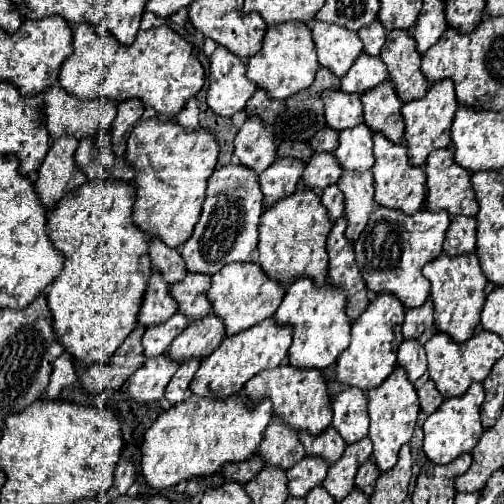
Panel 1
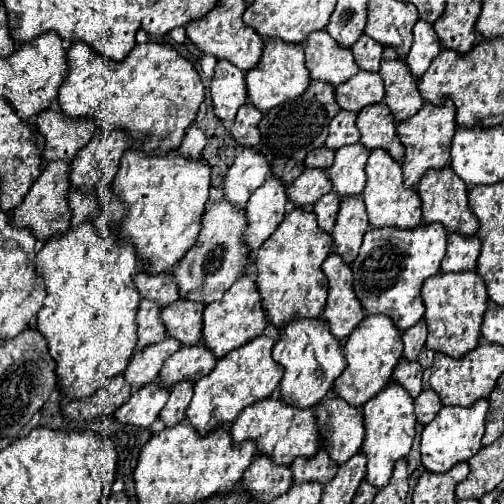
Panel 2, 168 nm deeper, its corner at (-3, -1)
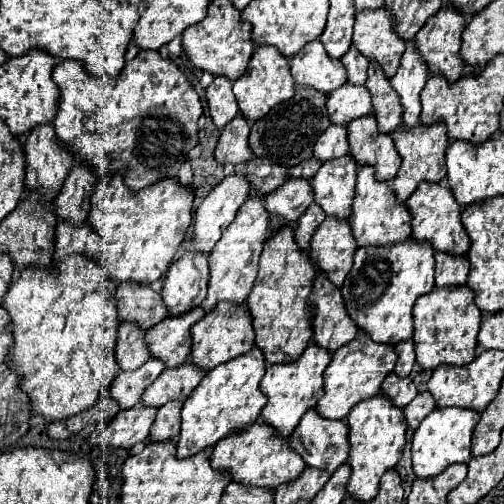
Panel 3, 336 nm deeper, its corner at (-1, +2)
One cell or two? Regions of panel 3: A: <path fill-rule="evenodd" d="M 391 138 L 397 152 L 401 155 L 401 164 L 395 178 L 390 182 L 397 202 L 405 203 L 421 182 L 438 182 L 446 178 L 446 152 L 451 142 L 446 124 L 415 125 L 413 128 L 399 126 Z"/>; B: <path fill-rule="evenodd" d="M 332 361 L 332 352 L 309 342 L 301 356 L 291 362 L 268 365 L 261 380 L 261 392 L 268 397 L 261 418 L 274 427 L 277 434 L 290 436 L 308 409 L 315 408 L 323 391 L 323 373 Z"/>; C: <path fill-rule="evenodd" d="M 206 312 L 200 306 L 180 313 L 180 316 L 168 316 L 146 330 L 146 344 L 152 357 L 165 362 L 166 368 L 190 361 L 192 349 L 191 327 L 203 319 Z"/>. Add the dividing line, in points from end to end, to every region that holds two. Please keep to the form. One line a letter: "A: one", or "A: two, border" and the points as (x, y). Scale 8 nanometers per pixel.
A: one
B: one
C: one

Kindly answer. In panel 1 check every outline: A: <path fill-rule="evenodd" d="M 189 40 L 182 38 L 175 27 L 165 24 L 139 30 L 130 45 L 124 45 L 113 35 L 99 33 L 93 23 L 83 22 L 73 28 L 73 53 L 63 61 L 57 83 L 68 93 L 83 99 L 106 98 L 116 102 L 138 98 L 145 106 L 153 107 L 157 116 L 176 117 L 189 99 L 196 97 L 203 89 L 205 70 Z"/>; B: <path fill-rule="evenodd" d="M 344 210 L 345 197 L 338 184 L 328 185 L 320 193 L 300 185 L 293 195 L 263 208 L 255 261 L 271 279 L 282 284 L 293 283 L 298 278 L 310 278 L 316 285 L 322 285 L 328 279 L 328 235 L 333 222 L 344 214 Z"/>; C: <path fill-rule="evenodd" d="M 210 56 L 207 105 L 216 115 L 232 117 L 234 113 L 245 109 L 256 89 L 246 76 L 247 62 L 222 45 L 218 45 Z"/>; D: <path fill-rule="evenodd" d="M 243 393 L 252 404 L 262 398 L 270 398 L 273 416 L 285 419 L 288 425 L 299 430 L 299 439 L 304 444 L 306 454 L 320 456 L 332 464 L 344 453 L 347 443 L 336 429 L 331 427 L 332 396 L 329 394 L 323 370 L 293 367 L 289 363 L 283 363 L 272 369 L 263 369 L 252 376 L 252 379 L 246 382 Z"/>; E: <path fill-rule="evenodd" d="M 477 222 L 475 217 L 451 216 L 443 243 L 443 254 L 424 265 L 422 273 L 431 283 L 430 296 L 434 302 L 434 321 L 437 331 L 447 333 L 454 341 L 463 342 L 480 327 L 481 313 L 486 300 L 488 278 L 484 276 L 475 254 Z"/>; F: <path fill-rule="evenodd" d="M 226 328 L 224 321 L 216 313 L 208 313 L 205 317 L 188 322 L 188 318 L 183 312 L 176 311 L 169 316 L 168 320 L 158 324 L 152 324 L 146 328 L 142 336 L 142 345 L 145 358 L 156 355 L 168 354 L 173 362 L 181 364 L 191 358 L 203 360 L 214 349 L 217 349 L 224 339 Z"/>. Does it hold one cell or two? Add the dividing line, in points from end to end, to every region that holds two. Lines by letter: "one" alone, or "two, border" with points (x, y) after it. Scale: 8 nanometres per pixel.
A: one
B: two, border (320, 193), (321, 204), (329, 218), (333, 221)
C: one
D: two, border (330, 426), (317, 434), (312, 434), (304, 429), (299, 430)
E: two, border (474, 252), (462, 252), (455, 255), (443, 254)
F: two, border (189, 322), (171, 341), (166, 352)

